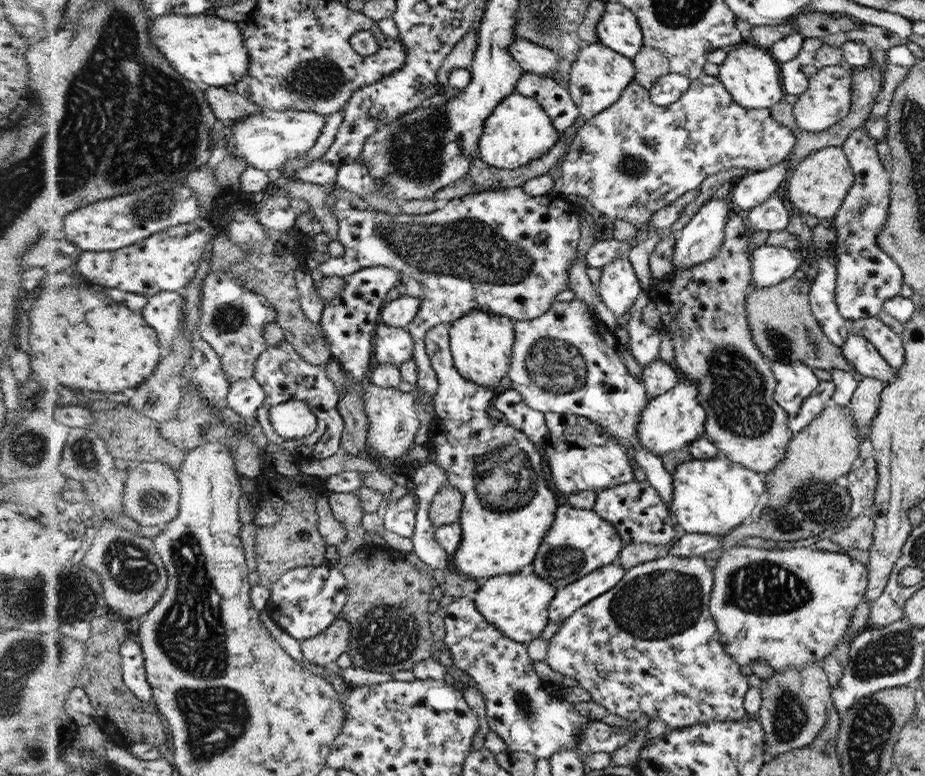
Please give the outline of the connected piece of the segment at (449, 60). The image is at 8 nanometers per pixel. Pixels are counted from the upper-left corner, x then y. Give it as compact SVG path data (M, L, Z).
M468 31L463 38L457 42L453 50L447 55L442 67L436 72L436 79L440 86L448 83L448 74L456 68L464 68L470 70L472 60L474 60L474 52L477 46L477 34Z

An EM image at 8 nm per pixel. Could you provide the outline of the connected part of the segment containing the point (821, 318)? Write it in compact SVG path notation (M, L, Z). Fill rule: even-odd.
M825 251L819 254L819 271L808 292L809 304L822 332L836 346L848 338L848 320L838 313L835 300L836 260L831 260Z

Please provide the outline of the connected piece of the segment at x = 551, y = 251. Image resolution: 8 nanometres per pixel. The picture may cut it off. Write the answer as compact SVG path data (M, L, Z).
M521 187L484 190L453 198L444 208L419 215L403 212L394 215L368 209L360 211L354 207L340 210L336 205L328 208L337 216L338 234L335 240L344 246L344 255L320 263L317 269L323 277L344 278L362 268L386 266L400 272L406 279L415 278L422 284L418 312L406 328L413 340L412 359L417 366L419 402L432 401L439 386L425 346L429 330L450 324L474 310L489 311L516 321L541 317L553 307L556 295L569 288L569 266L576 259L582 235L581 207L576 208L552 194L535 197L526 194Z

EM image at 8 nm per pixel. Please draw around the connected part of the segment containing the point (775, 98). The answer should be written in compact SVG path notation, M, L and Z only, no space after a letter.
M740 44L727 49L726 59L719 66L718 78L728 88L734 100L746 109L771 109L780 102L780 96L784 96L778 80L778 66L766 48Z

